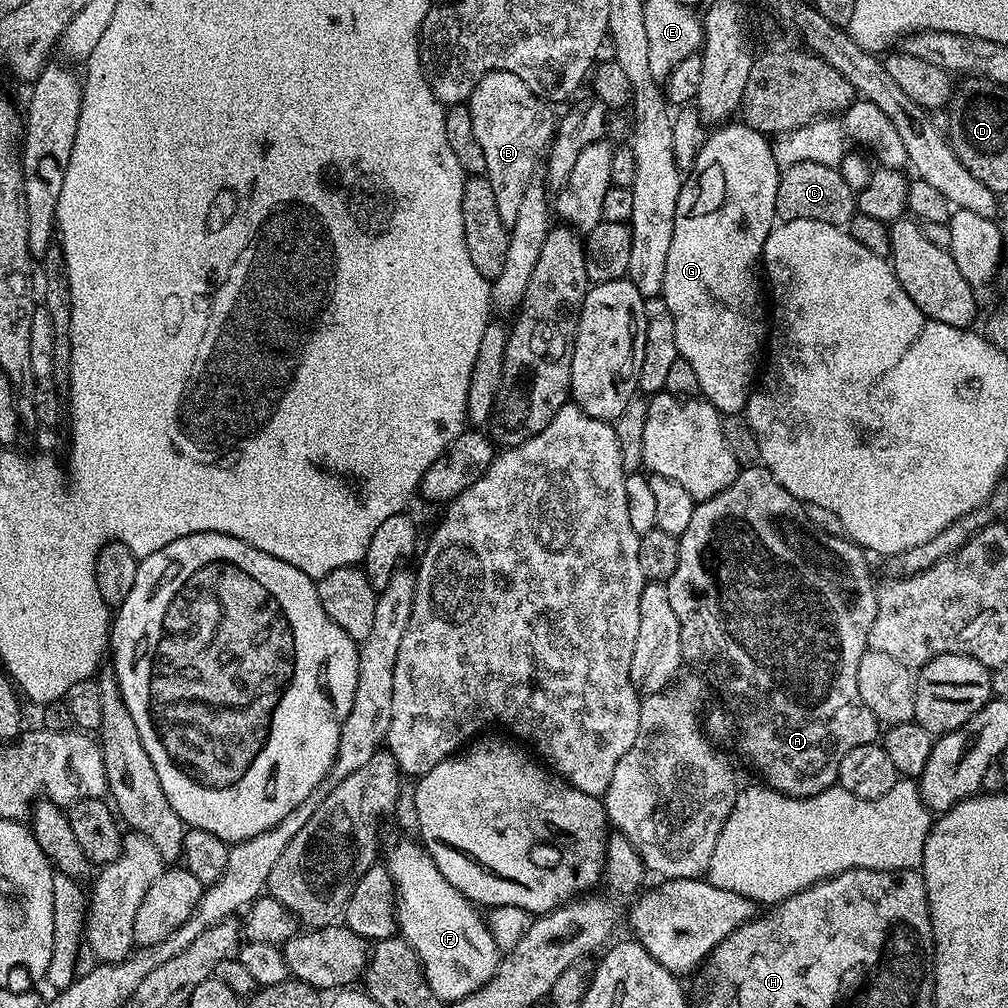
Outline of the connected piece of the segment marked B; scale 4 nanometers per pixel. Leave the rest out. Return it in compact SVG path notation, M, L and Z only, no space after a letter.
M491 72L474 86L467 101L470 118L474 118L474 134L482 154L486 154L486 175L494 186L494 199L498 201L498 218L511 225L526 194L526 186L533 183L536 163L541 163L551 145L558 116L553 105L542 100L518 78L509 72Z

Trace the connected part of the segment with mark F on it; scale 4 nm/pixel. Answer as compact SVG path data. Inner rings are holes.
M404 838L388 852L386 867L396 887L396 926L399 935L414 950L424 969L424 977L430 990L442 1002L461 1000L484 988L490 978L494 978L496 968L500 965L501 949L497 948L492 932L485 917L479 916L472 901L465 898L438 870L432 856L424 851L419 843Z

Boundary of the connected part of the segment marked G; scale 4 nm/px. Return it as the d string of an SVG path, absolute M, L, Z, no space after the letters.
M729 122L713 132L716 133L705 139L692 171L680 185L662 295L674 317L674 342L678 342L679 356L686 358L694 369L700 396L724 416L734 416L747 409L748 393L762 364L762 345L766 340L762 257L766 238L778 220L776 199L782 170L772 153L769 137L758 130L743 122Z

